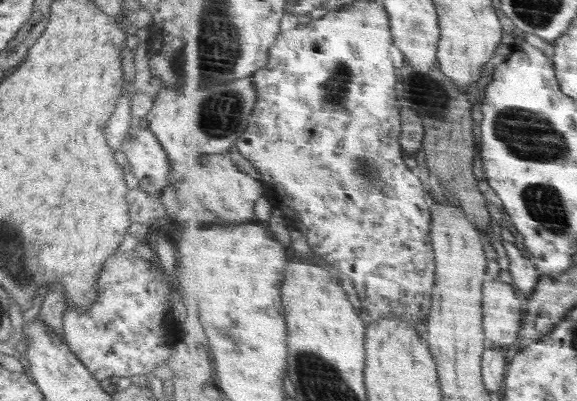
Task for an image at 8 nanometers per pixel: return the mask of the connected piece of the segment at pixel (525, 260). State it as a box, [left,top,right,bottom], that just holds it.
[503,242,543,300]

